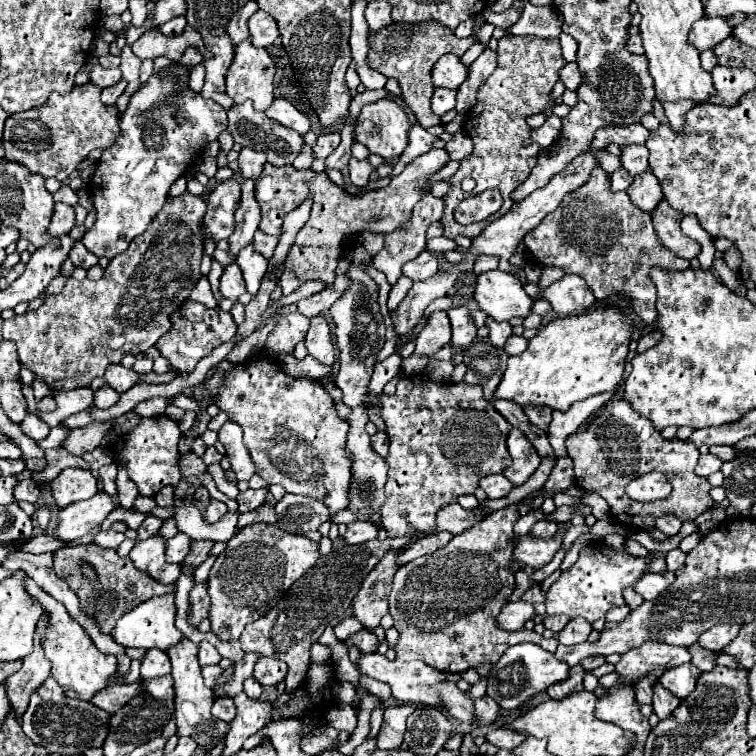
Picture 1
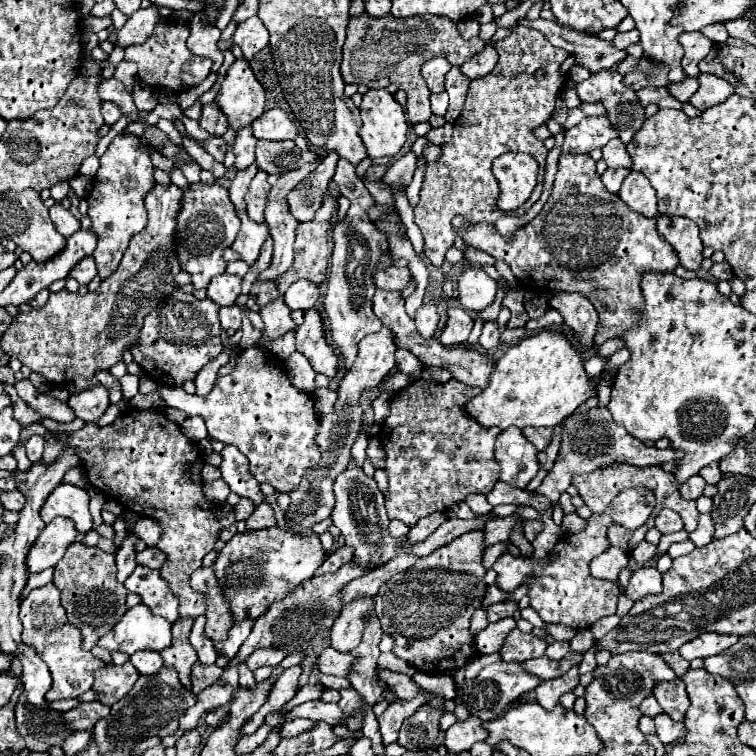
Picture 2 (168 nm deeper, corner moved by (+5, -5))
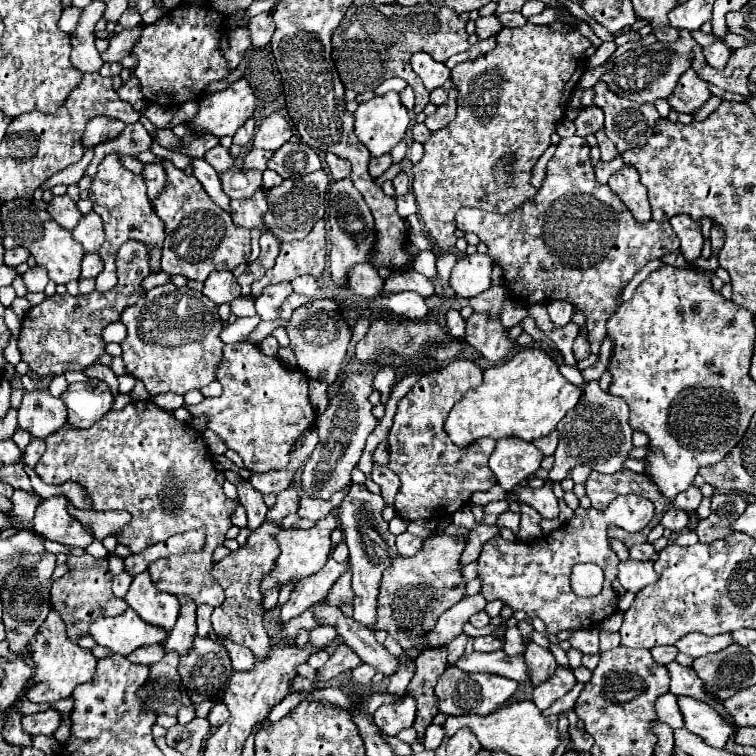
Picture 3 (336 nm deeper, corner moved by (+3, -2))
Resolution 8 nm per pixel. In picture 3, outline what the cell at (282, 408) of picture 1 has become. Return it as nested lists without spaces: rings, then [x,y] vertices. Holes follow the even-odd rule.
[[[236,343],[224,347],[224,359],[220,363],[220,371],[216,379],[224,387],[220,397],[208,397],[198,405],[184,403],[184,407],[192,415],[204,415],[208,429],[212,429],[230,449],[234,449],[242,457],[248,471],[266,473],[266,471],[288,467],[296,441],[308,429],[312,429],[316,421],[316,411],[312,409],[312,403],[308,399],[308,377],[294,367],[290,369],[276,357],[264,355],[254,343]]]

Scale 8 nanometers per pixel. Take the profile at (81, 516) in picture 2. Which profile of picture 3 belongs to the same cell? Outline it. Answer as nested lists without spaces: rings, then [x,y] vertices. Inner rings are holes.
[[[54,495],[44,499],[34,517],[34,531],[46,535],[50,541],[66,543],[70,547],[88,547],[94,541],[92,531],[68,513],[70,499],[66,495]]]

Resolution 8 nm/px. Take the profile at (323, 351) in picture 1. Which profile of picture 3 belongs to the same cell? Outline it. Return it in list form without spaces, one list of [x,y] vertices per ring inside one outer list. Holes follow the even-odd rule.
[[[330,299],[308,301],[306,305],[298,307],[292,313],[290,325],[286,327],[286,331],[290,335],[290,347],[296,353],[298,367],[312,379],[334,383],[342,367],[342,361],[346,357],[346,347],[350,343],[350,331],[338,311],[338,305]]]

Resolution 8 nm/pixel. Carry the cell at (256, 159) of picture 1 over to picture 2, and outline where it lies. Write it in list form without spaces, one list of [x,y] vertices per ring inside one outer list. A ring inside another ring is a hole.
[[[248,126],[248,128],[238,130],[236,140],[232,144],[232,150],[234,150],[234,156],[236,156],[236,164],[234,164],[236,170],[242,170],[256,160],[254,148],[256,148],[256,138],[252,136],[252,128]]]

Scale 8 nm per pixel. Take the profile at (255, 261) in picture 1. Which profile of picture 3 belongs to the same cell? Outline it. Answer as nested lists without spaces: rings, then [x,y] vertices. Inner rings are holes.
[[[256,191],[256,195],[246,201],[231,200],[230,207],[232,207],[232,221],[238,227],[270,233],[270,229],[264,223],[264,213],[268,211],[268,203],[262,191]]]

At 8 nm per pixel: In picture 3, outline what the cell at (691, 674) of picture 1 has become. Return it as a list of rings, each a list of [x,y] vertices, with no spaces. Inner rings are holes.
[[[676,697],[678,707],[684,717],[684,727],[696,735],[700,735],[712,747],[724,747],[728,737],[732,735],[732,727],[706,703],[700,703],[692,697]]]

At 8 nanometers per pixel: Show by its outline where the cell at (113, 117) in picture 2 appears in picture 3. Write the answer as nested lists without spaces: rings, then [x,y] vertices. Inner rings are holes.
[[[96,117],[88,123],[88,127],[84,131],[84,147],[92,147],[92,145],[98,145],[102,141],[114,139],[122,133],[124,127],[126,127],[126,123],[122,123],[120,119]]]

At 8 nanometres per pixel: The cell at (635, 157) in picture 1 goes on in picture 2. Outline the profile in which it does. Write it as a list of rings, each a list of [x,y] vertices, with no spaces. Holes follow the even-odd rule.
[[[618,138],[610,140],[610,142],[602,148],[602,158],[604,158],[604,162],[608,164],[608,168],[620,168],[620,166],[630,168],[630,156],[628,156],[628,152],[626,152],[626,146],[624,146]]]

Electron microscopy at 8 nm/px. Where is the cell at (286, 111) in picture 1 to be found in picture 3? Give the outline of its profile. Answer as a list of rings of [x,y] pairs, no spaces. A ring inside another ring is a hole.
[[[272,113],[258,127],[252,145],[276,151],[280,145],[290,141],[290,137],[292,137],[292,125],[280,113]]]

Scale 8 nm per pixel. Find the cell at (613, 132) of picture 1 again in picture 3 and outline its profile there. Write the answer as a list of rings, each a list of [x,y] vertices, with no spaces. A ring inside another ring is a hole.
[[[590,105],[576,117],[574,125],[576,125],[576,135],[580,135],[580,137],[594,135],[596,131],[600,131],[604,127],[604,113],[600,111],[600,107]]]

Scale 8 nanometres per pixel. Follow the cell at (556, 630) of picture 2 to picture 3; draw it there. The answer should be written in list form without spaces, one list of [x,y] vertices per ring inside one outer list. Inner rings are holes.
[[[576,629],[570,633],[568,641],[582,653],[598,653],[598,629]]]

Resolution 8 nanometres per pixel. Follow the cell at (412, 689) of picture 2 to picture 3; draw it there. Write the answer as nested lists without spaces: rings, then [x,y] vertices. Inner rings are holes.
[[[320,605],[316,609],[316,617],[324,625],[334,625],[342,641],[346,641],[346,645],[354,649],[354,653],[362,659],[362,663],[372,665],[376,673],[384,677],[392,677],[398,671],[400,661],[394,655],[390,655],[384,645],[376,641],[374,631],[370,627],[364,627],[354,619],[344,617],[338,607],[328,607],[328,605]]]

